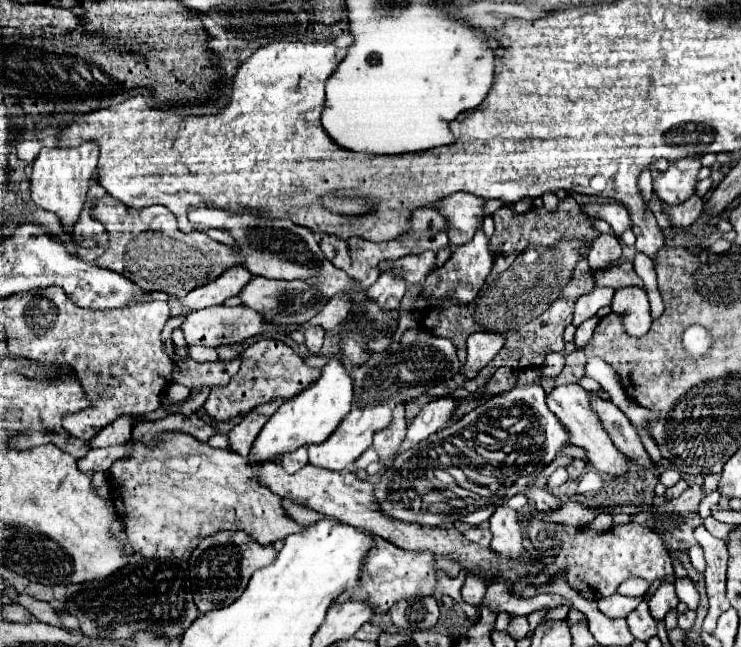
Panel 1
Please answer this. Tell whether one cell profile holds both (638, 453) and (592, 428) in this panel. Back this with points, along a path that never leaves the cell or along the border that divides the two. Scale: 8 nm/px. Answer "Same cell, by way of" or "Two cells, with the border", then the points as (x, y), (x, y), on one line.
Two cells, with the border (591, 393), (590, 405), (599, 415), (604, 429), (613, 439), (615, 446), (630, 459)

